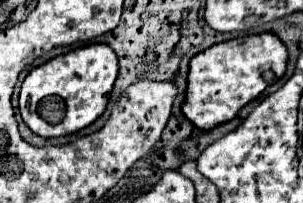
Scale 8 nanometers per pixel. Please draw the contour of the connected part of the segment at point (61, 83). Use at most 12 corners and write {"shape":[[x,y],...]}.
{"shape":[[91,43],[35,67],[21,119],[41,137],[89,127],[117,55]]}

